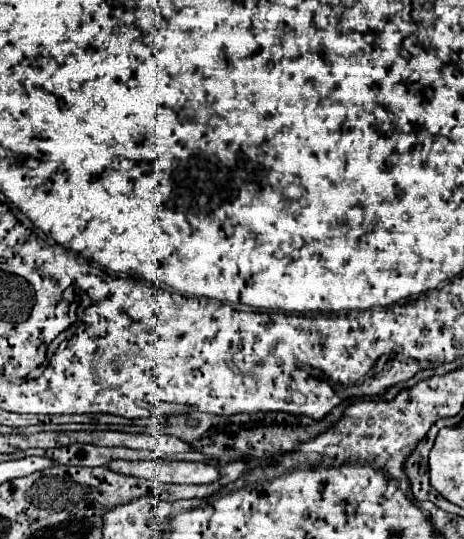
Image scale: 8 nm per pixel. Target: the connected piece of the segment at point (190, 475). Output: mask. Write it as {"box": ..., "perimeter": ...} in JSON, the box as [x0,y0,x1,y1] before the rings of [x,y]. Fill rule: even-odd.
{"box":[109,461,221,483],"perimeter":[[[111,461],[109,469],[123,473],[123,475],[133,475],[133,477],[143,477],[143,479],[153,479],[157,483],[215,483],[221,479],[221,473],[217,467],[209,463],[189,463],[189,461]]]}

